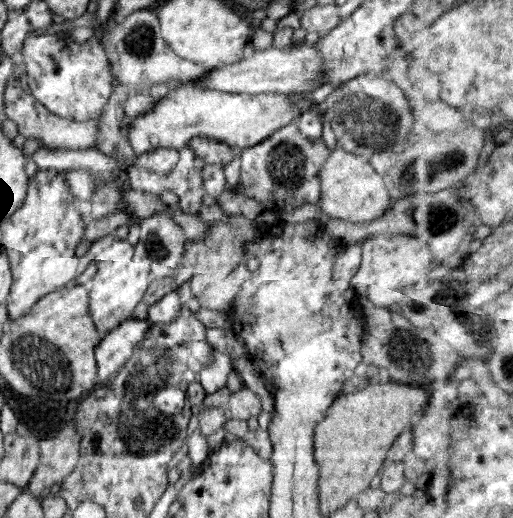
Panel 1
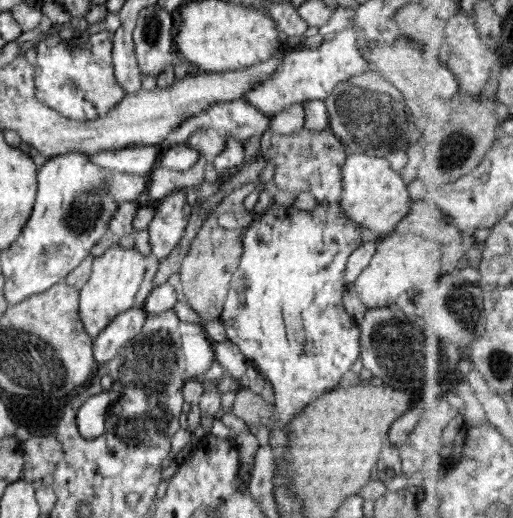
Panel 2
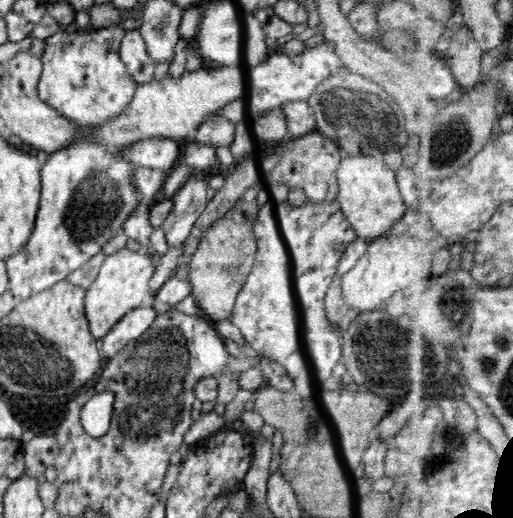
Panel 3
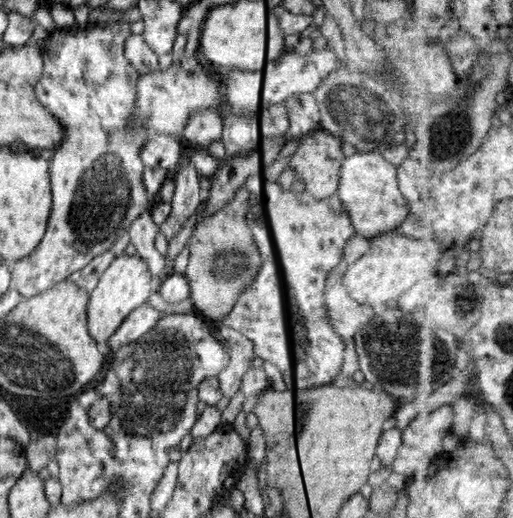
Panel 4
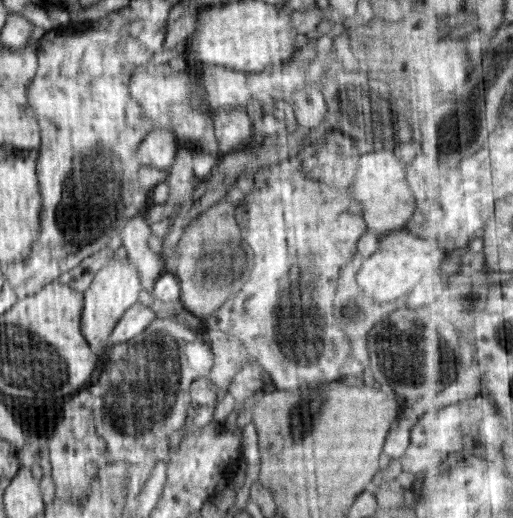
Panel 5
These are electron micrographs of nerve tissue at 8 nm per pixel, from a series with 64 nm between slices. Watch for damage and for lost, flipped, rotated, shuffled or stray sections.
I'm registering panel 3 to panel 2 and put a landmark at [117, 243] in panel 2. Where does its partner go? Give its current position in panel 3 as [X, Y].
[125, 241]

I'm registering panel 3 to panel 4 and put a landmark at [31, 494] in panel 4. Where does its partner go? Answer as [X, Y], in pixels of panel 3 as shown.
[28, 494]

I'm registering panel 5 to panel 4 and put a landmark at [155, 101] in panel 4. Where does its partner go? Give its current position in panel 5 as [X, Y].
[146, 102]

